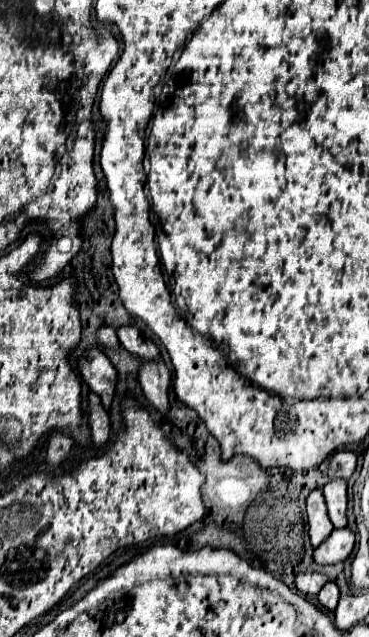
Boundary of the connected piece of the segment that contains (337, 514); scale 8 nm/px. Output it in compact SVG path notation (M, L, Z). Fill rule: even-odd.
M328 481L324 497L334 527L346 527L346 481Z

